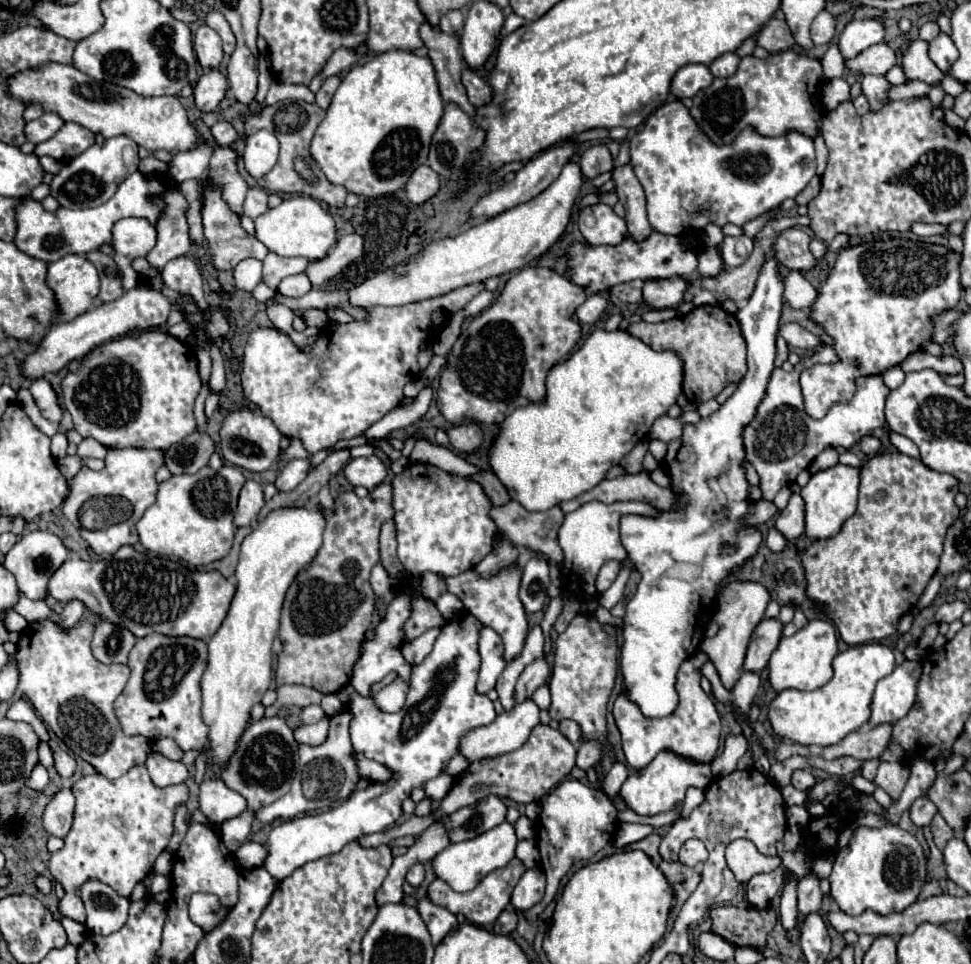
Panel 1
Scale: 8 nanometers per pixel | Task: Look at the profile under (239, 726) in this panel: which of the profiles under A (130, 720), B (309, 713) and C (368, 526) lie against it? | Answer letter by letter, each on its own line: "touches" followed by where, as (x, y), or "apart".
A: touches (201, 695)
B: apart
C: touches (301, 571)

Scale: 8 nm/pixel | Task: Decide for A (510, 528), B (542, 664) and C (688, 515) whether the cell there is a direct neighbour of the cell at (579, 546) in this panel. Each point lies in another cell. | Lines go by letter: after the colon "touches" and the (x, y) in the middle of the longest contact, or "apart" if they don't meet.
A: touches (562, 552)
B: apart
C: touches (619, 528)

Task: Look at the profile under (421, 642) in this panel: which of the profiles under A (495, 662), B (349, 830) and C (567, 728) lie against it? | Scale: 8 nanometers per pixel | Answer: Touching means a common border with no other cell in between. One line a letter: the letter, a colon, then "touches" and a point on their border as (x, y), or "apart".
A: apart
B: touches (430, 651)
C: apart

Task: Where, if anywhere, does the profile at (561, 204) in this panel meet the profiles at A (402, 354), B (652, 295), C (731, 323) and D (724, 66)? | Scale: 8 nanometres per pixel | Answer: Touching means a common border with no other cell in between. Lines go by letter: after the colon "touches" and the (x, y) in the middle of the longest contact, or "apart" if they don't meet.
A: touches (425, 298)
B: apart
C: apart
D: apart

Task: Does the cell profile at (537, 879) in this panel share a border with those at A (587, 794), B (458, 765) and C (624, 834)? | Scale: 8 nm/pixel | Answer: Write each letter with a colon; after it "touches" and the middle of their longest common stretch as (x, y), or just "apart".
A: touches (544, 887)
B: apart
C: apart

